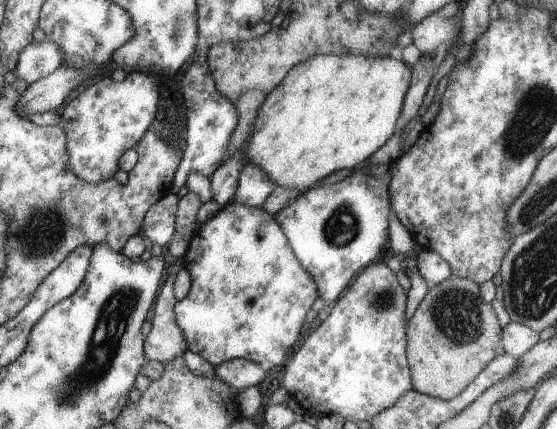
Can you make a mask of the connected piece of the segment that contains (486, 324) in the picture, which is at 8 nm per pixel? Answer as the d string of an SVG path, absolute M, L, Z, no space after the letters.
M452 275L429 288L414 316L408 321L410 372L417 392L450 400L463 391L496 358L500 324L492 306L482 300L480 286L472 280Z

